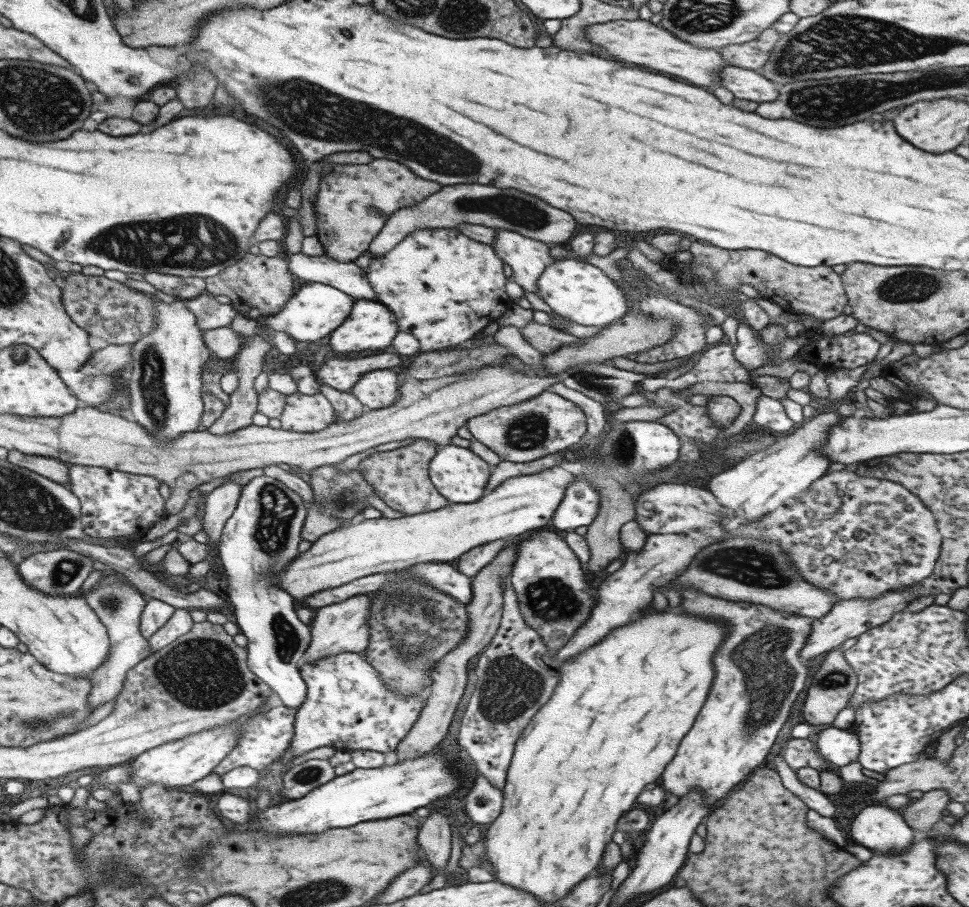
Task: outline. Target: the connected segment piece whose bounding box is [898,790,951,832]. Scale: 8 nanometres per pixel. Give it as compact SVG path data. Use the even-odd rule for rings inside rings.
M932 790L926 792L920 799L912 802L902 809L904 820L912 830L930 830L934 828L936 821L942 818L942 812L946 810L946 804L950 802L950 796L946 790Z

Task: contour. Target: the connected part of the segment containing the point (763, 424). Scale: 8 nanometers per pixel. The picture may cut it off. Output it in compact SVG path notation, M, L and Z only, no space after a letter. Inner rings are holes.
M761 394L756 402L752 421L748 426L760 426L760 428L769 428L770 432L783 433L794 428L795 423L786 415L781 400L774 400L774 398Z

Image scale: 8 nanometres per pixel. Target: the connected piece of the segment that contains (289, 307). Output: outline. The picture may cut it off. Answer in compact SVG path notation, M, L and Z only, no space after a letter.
M321 282L308 283L292 295L280 311L260 318L270 331L284 332L294 341L315 343L338 328L350 316L354 299L349 294Z

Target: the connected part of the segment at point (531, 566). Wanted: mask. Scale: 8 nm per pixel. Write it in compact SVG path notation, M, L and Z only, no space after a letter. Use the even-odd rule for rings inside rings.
M549 527L536 530L518 541L518 556L512 564L510 584L520 602L520 614L553 654L566 646L596 606L594 583L586 580L584 564L572 549Z

